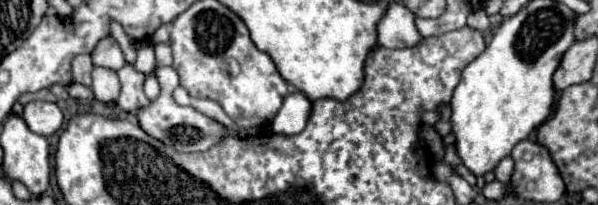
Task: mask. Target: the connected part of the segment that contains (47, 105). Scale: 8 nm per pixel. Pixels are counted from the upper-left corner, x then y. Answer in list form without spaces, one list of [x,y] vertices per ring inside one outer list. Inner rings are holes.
[[[29,102],[23,110],[27,126],[41,136],[51,136],[63,126],[63,112],[55,102]]]

